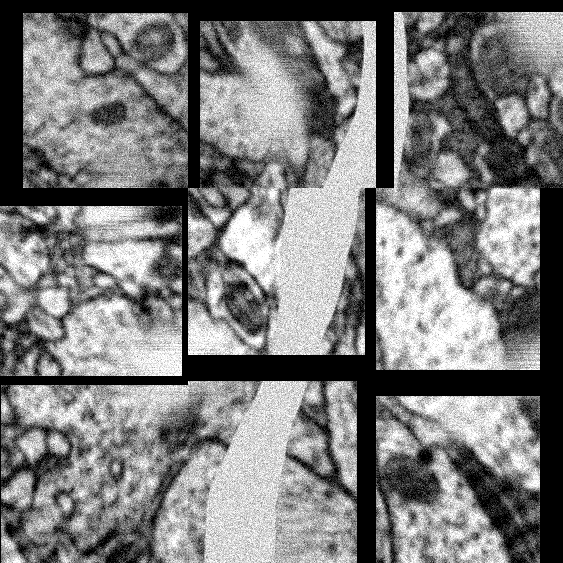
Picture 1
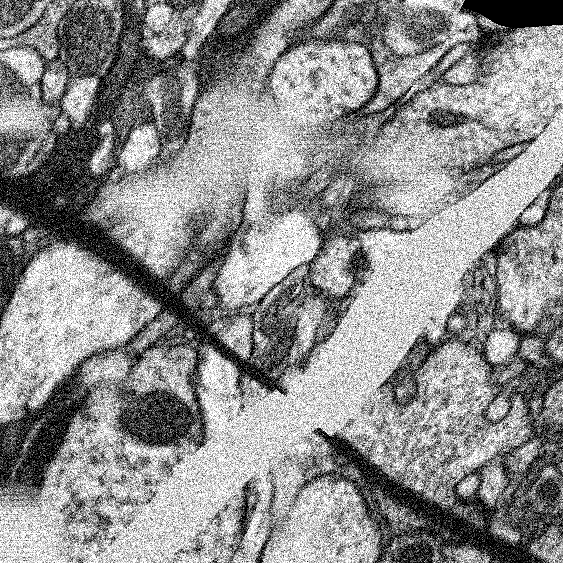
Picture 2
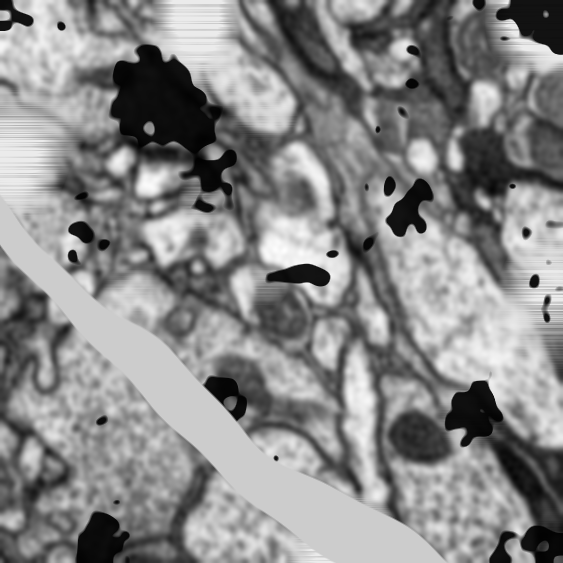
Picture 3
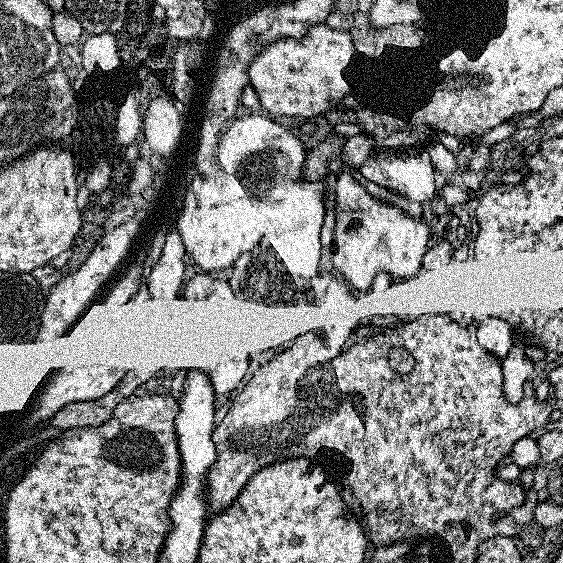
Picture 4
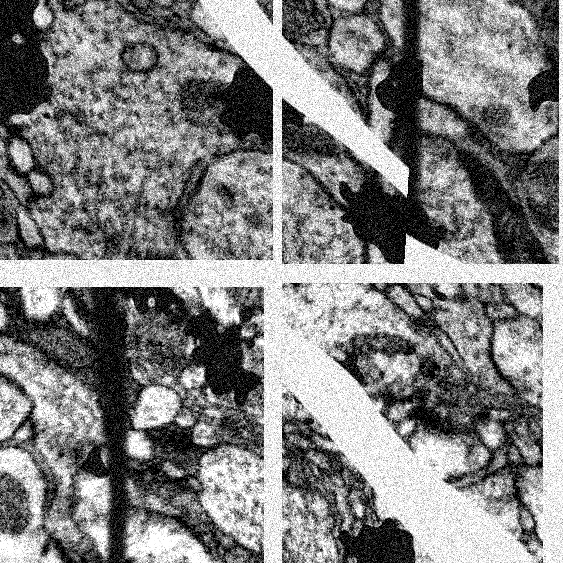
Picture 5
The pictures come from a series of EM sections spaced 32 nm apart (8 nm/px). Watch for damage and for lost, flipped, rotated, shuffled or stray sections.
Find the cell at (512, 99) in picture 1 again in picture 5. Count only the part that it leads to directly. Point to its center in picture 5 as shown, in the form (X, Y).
(156, 409)

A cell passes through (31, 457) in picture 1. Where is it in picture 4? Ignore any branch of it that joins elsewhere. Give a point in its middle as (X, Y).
(524, 453)

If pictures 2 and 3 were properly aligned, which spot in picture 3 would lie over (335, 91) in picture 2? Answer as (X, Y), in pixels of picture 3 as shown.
(240, 92)

